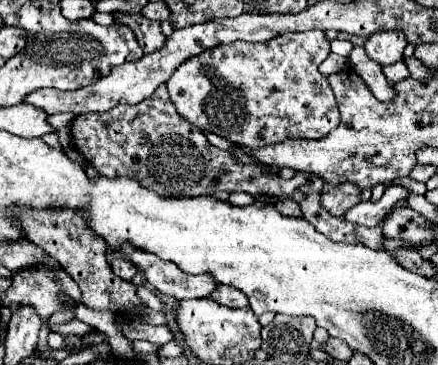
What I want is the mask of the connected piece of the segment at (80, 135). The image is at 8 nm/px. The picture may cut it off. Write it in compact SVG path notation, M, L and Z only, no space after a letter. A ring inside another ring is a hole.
M165 84L159 86L153 92L153 96L141 104L117 106L101 114L79 114L71 124L71 134L75 150L101 176L131 176L137 178L145 188L155 190L167 198L207 196L219 190L247 192L261 202L273 204L291 198L301 206L303 218L335 242L355 242L377 250L383 240L381 226L365 228L345 222L341 218L333 218L321 206L323 180L315 174L297 172L295 178L285 182L277 174L265 174L265 168L241 166L241 162L237 162L233 154L211 146L197 126L189 124L185 118L177 114Z

